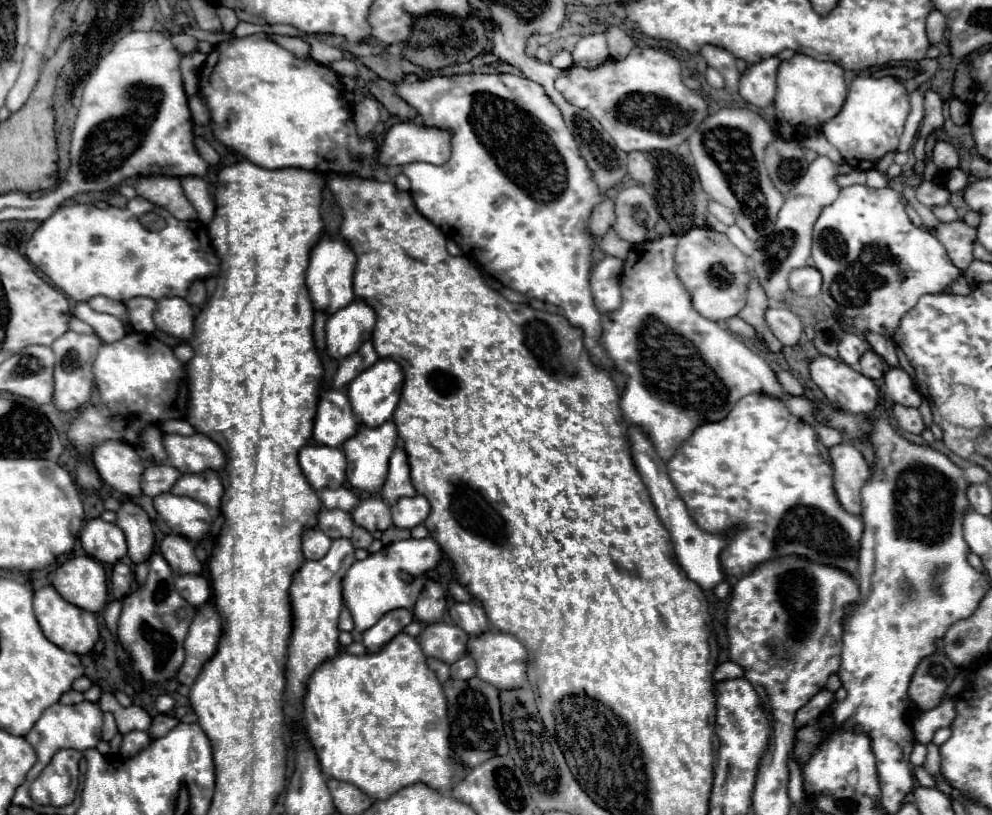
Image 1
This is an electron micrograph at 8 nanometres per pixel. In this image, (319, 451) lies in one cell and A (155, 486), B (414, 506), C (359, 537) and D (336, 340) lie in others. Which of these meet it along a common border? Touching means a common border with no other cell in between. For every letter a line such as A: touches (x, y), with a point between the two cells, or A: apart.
A: apart
B: apart
C: apart
D: apart

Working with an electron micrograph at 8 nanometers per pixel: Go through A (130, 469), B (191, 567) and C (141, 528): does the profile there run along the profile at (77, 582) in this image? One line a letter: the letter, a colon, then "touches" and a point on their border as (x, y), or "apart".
A: apart
B: apart
C: apart

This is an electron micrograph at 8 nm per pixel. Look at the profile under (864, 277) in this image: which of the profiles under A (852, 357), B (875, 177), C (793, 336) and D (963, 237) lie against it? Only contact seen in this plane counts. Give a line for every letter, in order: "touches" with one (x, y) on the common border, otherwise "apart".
A: touches (855, 331)
B: touches (877, 187)
C: apart
D: touches (946, 253)

